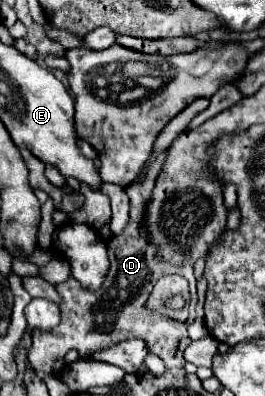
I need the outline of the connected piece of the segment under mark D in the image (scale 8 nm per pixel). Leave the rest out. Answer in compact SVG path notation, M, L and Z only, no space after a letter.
M161 151L157 155L157 159L151 163L147 175L135 183L129 185L125 191L131 199L131 211L129 211L129 221L125 225L125 229L121 231L121 235L111 237L107 241L109 247L109 261L111 267L107 271L105 283L103 287L93 293L89 289L79 289L79 281L69 277L67 281L57 285L57 293L61 297L61 321L55 329L51 331L33 331L33 347L29 353L29 361L35 369L35 373L39 375L39 379L43 379L43 375L53 375L59 377L61 371L65 369L65 355L75 349L81 357L93 353L95 349L109 349L121 341L127 339L127 331L119 329L119 325L115 323L115 307L129 307L133 303L135 297L139 297L141 293L147 293L153 289L153 285L163 277L163 275L183 275L189 277L189 283L195 285L195 275L193 275L193 263L185 263L185 265L169 265L157 259L157 247L149 241L149 233L145 231L145 213L147 213L147 205L149 205L149 197L153 193L153 185L157 179L157 173L161 173L161 165L165 163L165 151Z

